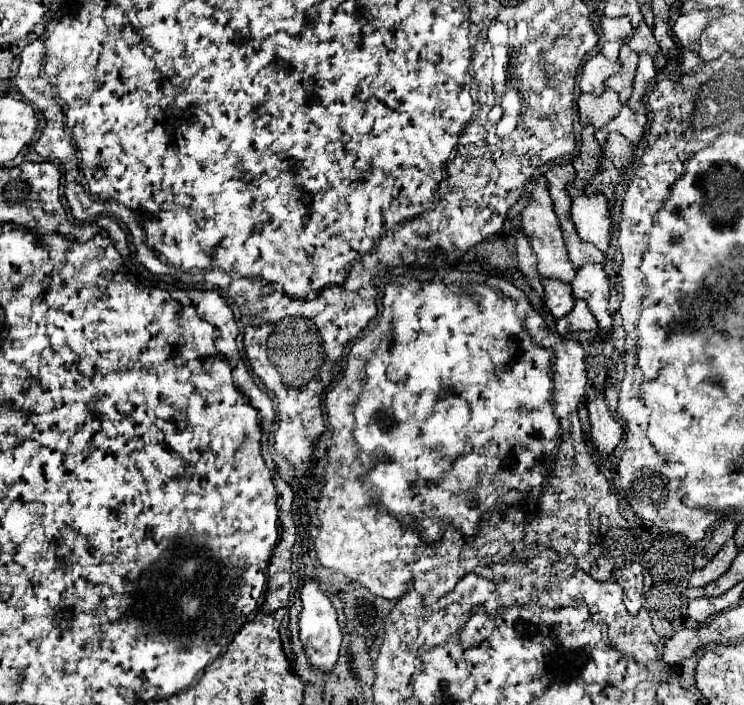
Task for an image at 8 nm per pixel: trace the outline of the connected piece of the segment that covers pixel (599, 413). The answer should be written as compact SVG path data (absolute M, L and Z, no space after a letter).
M600 394L596 400L586 404L588 414L590 414L590 424L592 424L592 442L602 454L610 454L616 444L622 438L622 426L616 422L612 412L608 410L606 396Z

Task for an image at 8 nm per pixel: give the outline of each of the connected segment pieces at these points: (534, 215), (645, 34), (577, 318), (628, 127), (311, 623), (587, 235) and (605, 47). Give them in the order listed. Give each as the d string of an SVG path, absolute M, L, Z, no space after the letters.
M538 176L536 184L534 184L534 190L532 190L532 196L528 198L526 206L520 212L520 222L522 222L520 228L528 236L528 242L530 242L532 250L538 258L540 278L558 278L562 282L572 282L574 274L576 274L576 268L572 266L572 262L568 258L566 244L564 244L564 238L562 238L562 230L560 230L560 222L554 214L554 206L552 206L552 200L548 196L548 184L546 184L544 176Z
M640 22L640 26L634 28L634 32L632 32L632 36L628 38L626 44L630 46L630 50L634 50L638 54L642 50L646 50L650 56L656 56L656 52L658 52L658 44L654 40L652 30L646 26L646 22Z
M576 300L572 312L566 316L570 322L570 330L598 330L596 318L590 314L588 304L584 300Z
M624 104L620 108L620 112L606 126L602 126L602 128L598 128L594 132L594 136L602 144L602 142L606 142L606 136L610 132L620 132L620 134L624 134L636 146L638 140L644 134L644 124L646 124L646 116L644 114L638 114L638 112L632 112L628 108L628 104Z
M306 580L302 586L302 614L300 614L300 642L304 646L306 658L314 670L320 670L324 674L330 674L338 662L338 650L342 642L342 632L338 628L336 610L328 596L318 588L316 580Z
M582 190L572 200L572 220L582 240L592 242L598 250L608 248L610 240L610 210L602 192L588 194Z
M602 16L600 30L602 30L602 54L610 60L616 60L622 42L626 42L626 38L630 36L630 30L632 30L630 18L628 16L620 16L620 18Z

